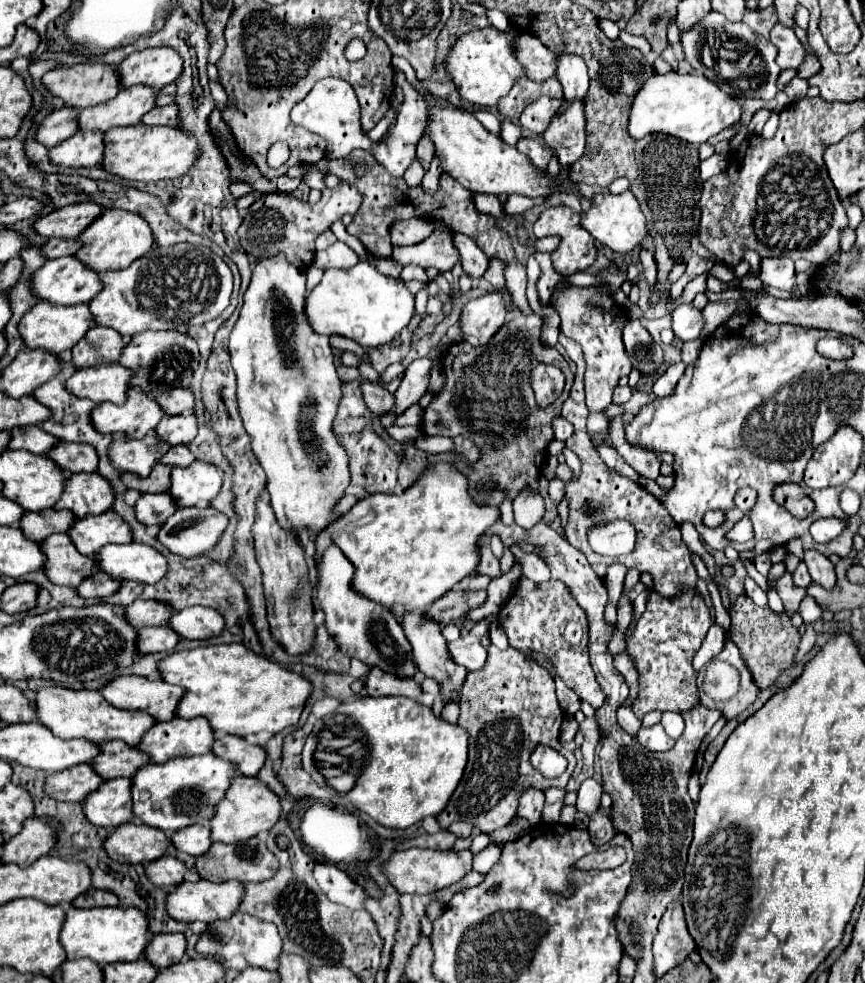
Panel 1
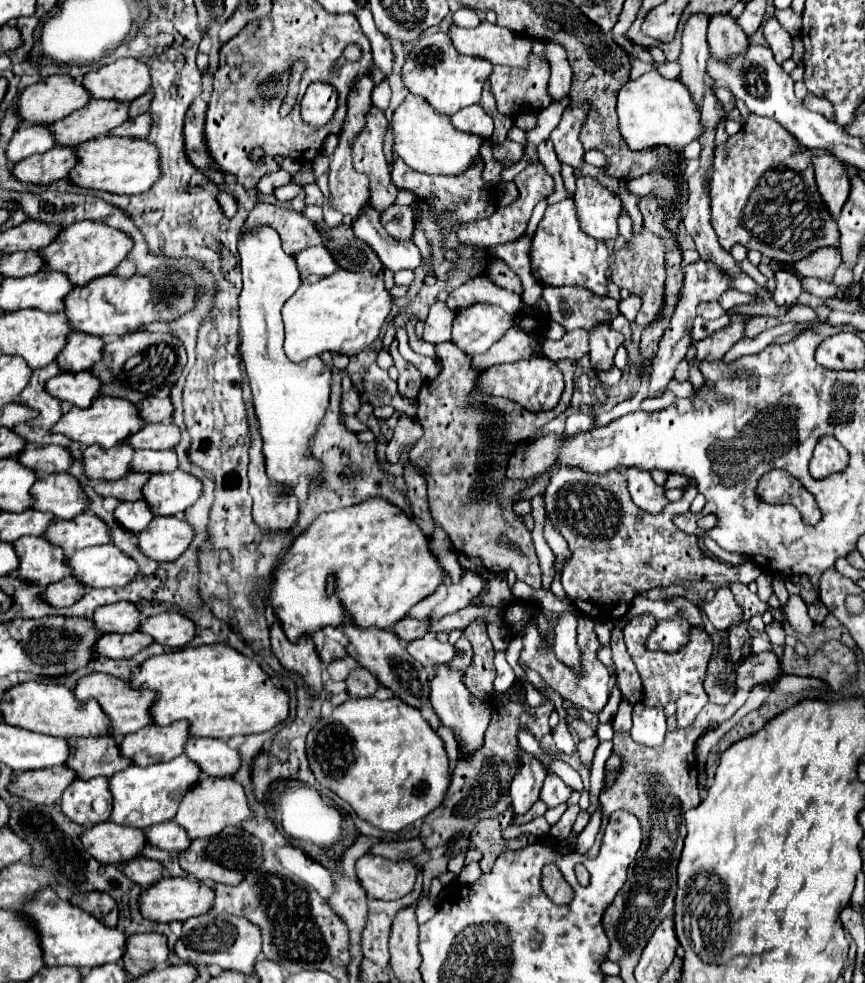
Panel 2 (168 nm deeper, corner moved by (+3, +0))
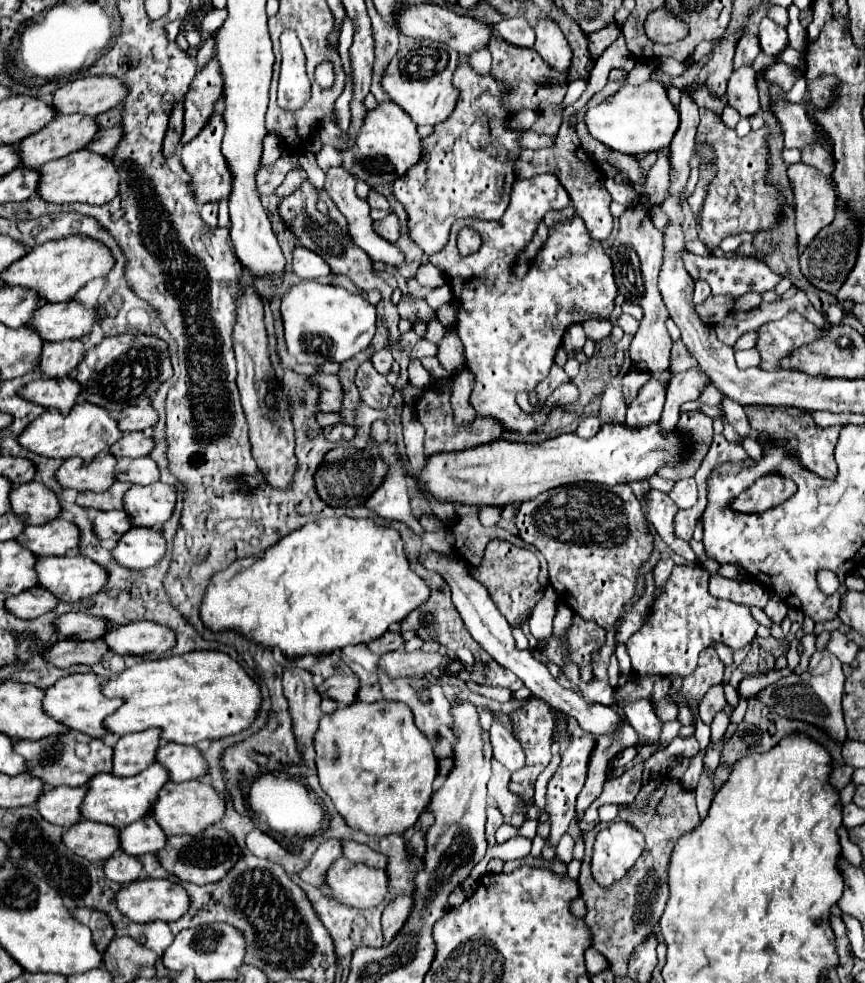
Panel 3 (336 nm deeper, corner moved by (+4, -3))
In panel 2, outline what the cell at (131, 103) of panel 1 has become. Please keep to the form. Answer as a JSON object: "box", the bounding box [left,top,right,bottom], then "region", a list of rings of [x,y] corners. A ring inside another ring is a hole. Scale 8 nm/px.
{"box":[48,99,128,147],"region":[[[92,99],[82,109],[70,113],[58,123],[48,125],[54,145],[76,147],[88,139],[108,135],[114,127],[128,119],[128,103]]]}

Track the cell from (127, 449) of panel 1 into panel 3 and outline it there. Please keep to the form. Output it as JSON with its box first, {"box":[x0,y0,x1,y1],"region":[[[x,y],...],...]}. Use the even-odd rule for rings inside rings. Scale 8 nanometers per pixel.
{"box":[57,452,117,492],"region":[[[111,452],[95,456],[89,464],[81,458],[67,458],[57,472],[57,480],[63,488],[75,488],[79,492],[105,492],[115,482],[115,462],[117,458]]]}

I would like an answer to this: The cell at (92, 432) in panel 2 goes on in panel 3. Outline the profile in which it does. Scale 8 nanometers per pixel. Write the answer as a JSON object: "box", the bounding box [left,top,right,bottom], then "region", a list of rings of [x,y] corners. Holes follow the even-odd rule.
{"box":[19,402,123,462],"region":[[[89,402],[75,404],[69,414],[61,414],[59,410],[47,410],[43,416],[39,416],[35,422],[31,422],[21,434],[19,434],[19,444],[43,454],[43,456],[53,456],[53,458],[69,458],[69,456],[79,456],[85,462],[91,462],[95,454],[105,452],[113,446],[123,436],[119,430],[119,424],[107,410],[101,406],[91,406]]]}

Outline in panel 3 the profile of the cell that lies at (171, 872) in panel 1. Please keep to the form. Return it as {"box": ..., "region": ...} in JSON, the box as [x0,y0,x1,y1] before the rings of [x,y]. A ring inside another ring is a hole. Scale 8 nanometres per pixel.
{"box":[103,852,143,886],"region":[[[117,852],[115,856],[111,856],[109,860],[103,862],[103,870],[105,870],[105,876],[109,880],[113,880],[113,882],[117,882],[121,886],[129,886],[131,882],[139,880],[143,864],[139,862],[137,856]]]}

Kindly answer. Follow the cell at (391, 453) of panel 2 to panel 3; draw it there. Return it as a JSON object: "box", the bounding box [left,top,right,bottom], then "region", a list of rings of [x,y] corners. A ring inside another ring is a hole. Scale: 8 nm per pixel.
{"box":[367,460,425,536],"region":[[[401,460],[389,466],[387,478],[381,482],[375,494],[367,498],[367,506],[387,520],[401,520],[409,524],[409,527],[420,536],[425,532],[418,519],[411,516],[409,494],[407,494],[407,484],[405,484],[405,468]]]}

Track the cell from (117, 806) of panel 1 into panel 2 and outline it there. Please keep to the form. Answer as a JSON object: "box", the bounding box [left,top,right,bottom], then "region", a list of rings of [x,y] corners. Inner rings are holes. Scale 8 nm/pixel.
{"box":[58,779,112,827],"region":[[[76,779],[76,783],[66,787],[58,805],[70,821],[84,827],[94,827],[108,821],[112,809],[112,799],[108,795],[108,779]]]}

